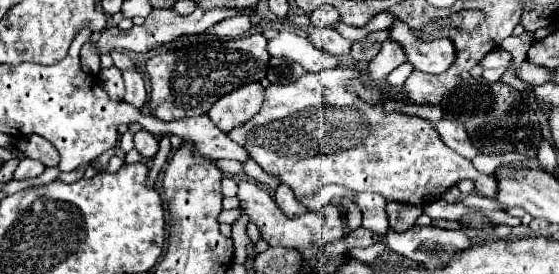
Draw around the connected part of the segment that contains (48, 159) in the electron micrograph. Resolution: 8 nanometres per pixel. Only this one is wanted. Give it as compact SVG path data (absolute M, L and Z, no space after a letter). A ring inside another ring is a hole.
M30 134L30 136L22 136L16 142L16 148L26 156L26 158L34 158L40 160L44 166L58 166L58 150L44 138L40 138L38 134Z

